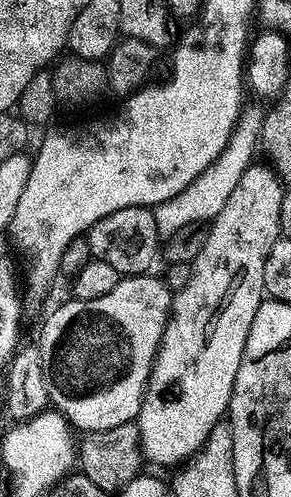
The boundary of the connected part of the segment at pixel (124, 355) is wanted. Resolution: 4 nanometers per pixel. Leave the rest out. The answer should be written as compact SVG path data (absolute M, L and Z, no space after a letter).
M153 273L131 275L122 277L111 293L95 297L95 301L70 298L69 303L55 308L46 317L41 327L41 340L35 343L39 357L43 357L43 381L47 381L50 404L76 430L78 427L78 432L115 429L115 425L136 420L149 375L153 372L153 361L169 324L173 296L164 278L157 276L156 279Z

